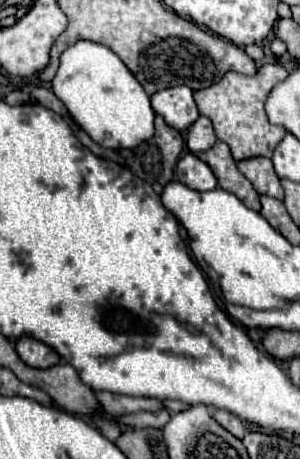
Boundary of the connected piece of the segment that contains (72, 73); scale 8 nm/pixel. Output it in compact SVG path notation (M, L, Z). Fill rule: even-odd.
M78 41L66 49L52 79L52 91L66 105L80 129L102 147L134 149L154 135L154 109L148 95L120 57L100 43Z

